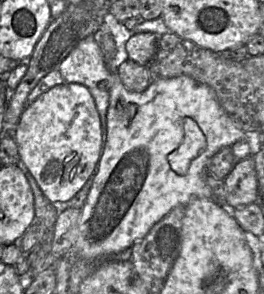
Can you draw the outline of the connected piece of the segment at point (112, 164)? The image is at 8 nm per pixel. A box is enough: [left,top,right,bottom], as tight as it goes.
[71,22,247,260]

